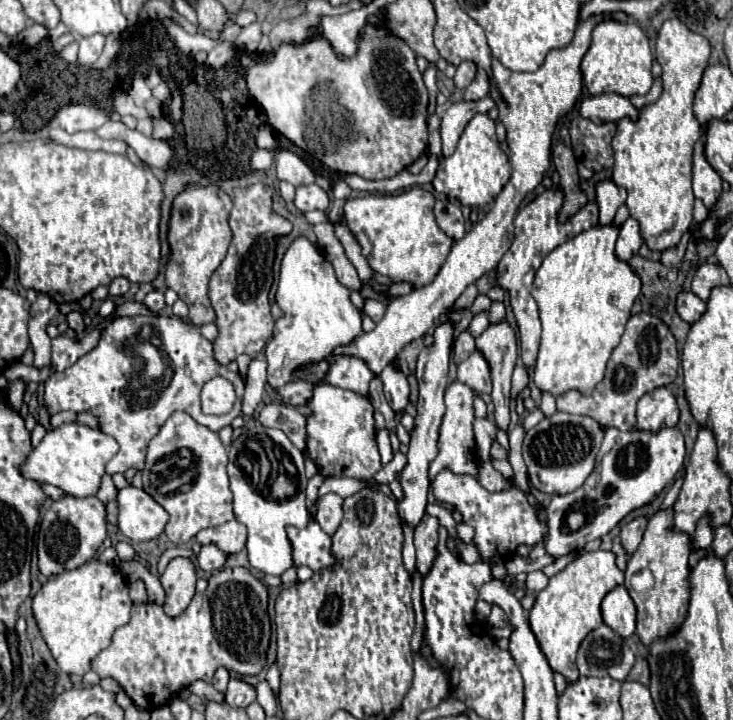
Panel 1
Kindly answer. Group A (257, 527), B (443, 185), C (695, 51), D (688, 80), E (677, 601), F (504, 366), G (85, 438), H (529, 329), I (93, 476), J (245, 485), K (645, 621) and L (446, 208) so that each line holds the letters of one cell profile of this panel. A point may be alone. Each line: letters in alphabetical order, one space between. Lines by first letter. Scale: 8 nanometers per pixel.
A J
B
C D
E K
F
G I
H
L

